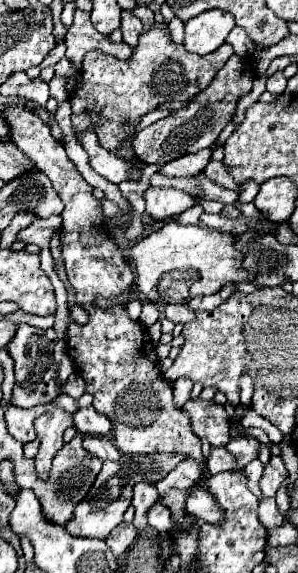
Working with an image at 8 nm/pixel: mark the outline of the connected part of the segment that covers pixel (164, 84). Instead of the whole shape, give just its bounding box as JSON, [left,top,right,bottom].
[70,28,234,154]

